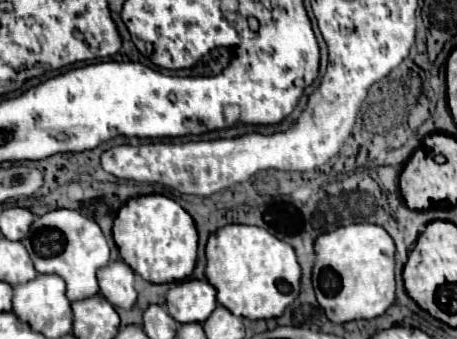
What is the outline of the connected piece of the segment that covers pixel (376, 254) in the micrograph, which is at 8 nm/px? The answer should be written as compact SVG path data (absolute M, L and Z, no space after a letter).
M356 223L324 233L314 243L316 265L312 283L320 307L332 323L348 323L354 319L374 319L394 303L394 255L392 237L370 223Z

